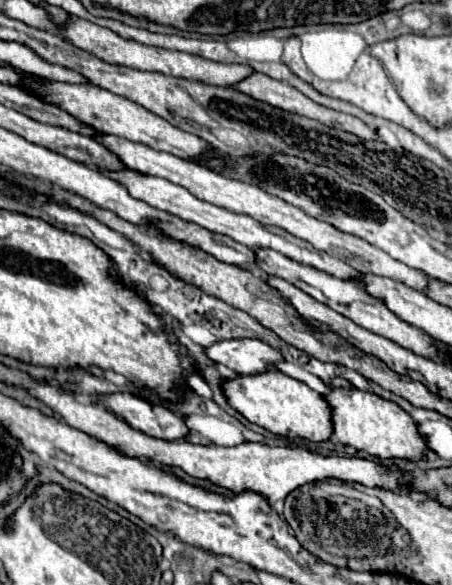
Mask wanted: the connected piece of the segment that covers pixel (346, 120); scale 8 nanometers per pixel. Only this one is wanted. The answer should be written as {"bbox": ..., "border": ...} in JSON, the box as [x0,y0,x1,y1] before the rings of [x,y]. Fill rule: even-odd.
{"bbox":[238,72,378,140],"border":[[[256,72],[254,76],[250,76],[250,80],[246,80],[246,84],[238,84],[238,90],[240,90],[240,92],[246,92],[248,96],[254,96],[256,100],[262,100],[262,102],[266,102],[266,104],[270,104],[270,106],[274,106],[274,108],[282,108],[282,110],[286,110],[286,112],[294,112],[294,114],[298,114],[298,116],[306,116],[306,118],[318,120],[318,122],[322,122],[322,124],[328,126],[328,128],[346,130],[346,132],[350,132],[350,134],[356,134],[356,136],[362,138],[362,140],[378,140],[376,132],[374,132],[370,126],[366,126],[360,118],[354,118],[354,116],[344,114],[344,112],[338,112],[338,110],[330,110],[330,108],[326,108],[326,106],[320,106],[320,104],[312,102],[308,96],[304,96],[302,92],[298,92],[294,86],[290,86],[290,84],[286,84],[286,82],[280,82],[280,80],[274,80],[274,78],[266,76],[266,74]]]}

